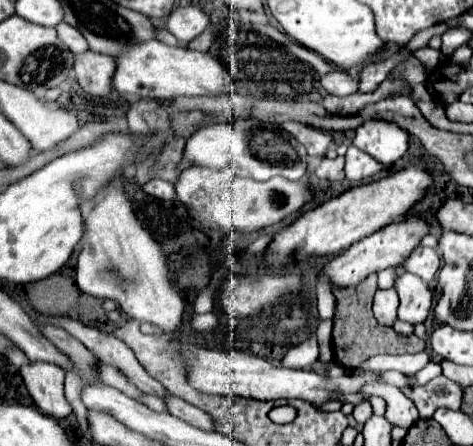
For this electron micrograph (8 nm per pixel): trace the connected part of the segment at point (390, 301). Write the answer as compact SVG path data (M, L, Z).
M391 287L387 291L377 291L375 293L375 301L373 301L373 315L375 319L385 325L391 327L397 319L397 307L399 307L399 297L397 291Z

